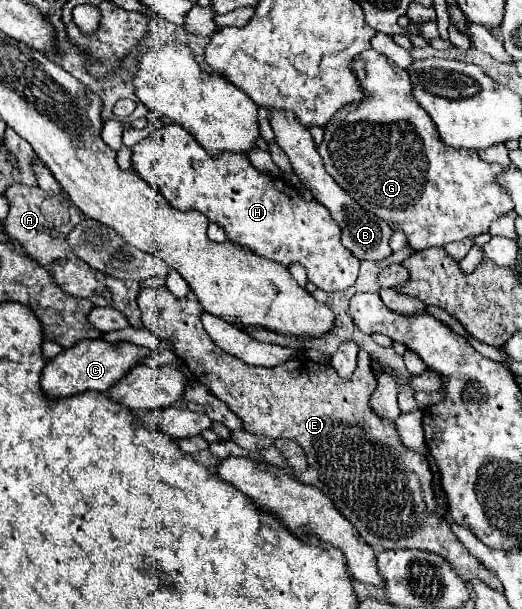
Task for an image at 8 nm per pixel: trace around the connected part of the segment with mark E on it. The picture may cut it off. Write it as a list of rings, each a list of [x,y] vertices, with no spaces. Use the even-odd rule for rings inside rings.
[[[151,287],[141,291],[139,295],[139,307],[141,307],[141,321],[143,325],[155,333],[157,337],[163,337],[173,343],[173,351],[179,355],[179,359],[191,369],[195,379],[203,383],[213,395],[217,395],[221,401],[227,403],[227,407],[243,421],[243,429],[253,435],[265,435],[269,439],[277,437],[289,437],[297,441],[305,449],[307,457],[307,471],[291,471],[297,481],[315,485],[321,489],[341,511],[343,517],[347,517],[359,535],[371,545],[379,549],[429,549],[435,553],[441,553],[447,557],[447,561],[453,565],[453,571],[459,577],[465,577],[465,581],[471,581],[473,577],[479,577],[485,581],[491,589],[503,593],[499,579],[483,565],[477,557],[473,557],[463,543],[453,535],[447,521],[437,515],[437,501],[433,493],[433,475],[429,471],[429,463],[423,455],[407,449],[397,433],[397,425],[393,421],[387,421],[383,417],[377,417],[369,405],[371,393],[377,387],[377,379],[371,369],[371,357],[367,351],[359,351],[357,357],[357,369],[353,371],[351,379],[343,379],[337,375],[337,371],[331,365],[319,365],[307,357],[293,357],[281,365],[275,367],[255,367],[247,365],[241,359],[225,353],[219,349],[207,331],[201,325],[201,313],[203,307],[197,301],[193,293],[185,299],[177,299],[167,287]]]

